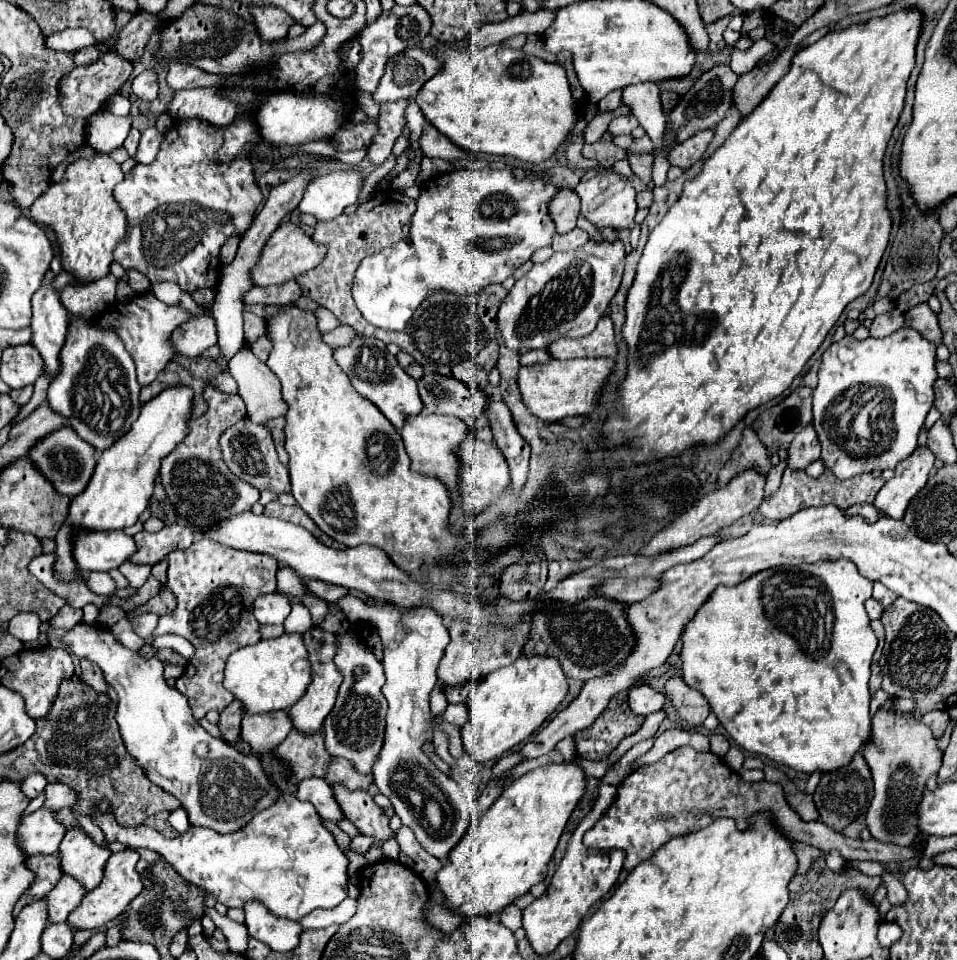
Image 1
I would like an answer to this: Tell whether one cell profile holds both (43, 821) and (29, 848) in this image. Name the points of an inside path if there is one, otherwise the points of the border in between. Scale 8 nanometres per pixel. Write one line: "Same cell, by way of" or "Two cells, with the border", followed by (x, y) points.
Same cell, by way of (39, 843)

